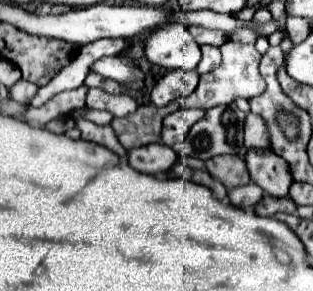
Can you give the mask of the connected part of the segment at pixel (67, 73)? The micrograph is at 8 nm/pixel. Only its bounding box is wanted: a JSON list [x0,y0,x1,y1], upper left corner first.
[31,40,129,106]

